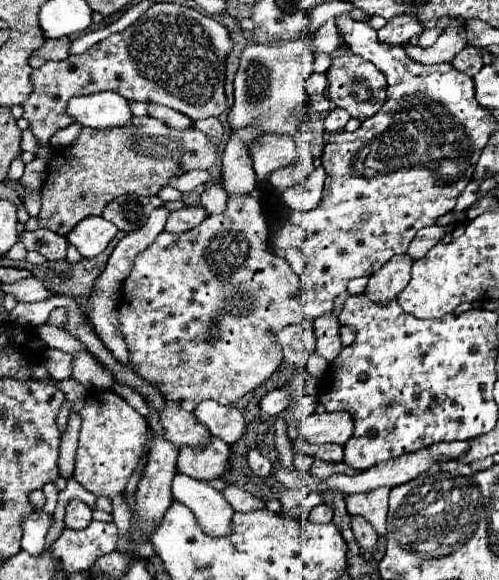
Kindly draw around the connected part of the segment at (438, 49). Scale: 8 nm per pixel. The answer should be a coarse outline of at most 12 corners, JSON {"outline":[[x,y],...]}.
{"outline":[[464,22],[451,24],[433,46],[403,46],[411,60],[449,62],[467,46]]}

